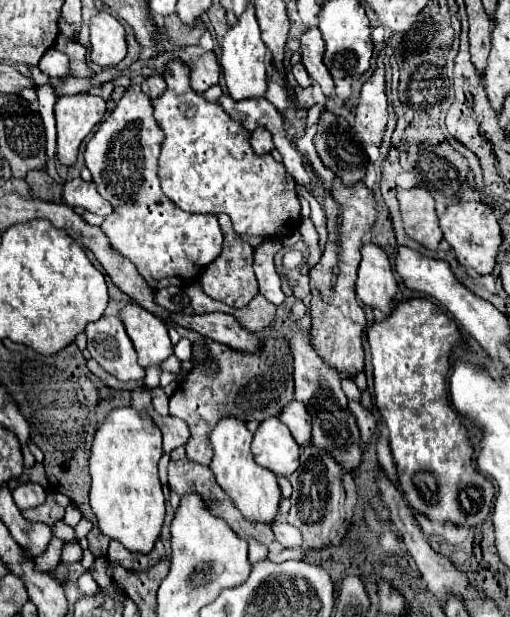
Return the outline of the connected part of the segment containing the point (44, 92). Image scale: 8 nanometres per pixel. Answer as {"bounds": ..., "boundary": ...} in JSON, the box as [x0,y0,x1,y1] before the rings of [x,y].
{"bounds":[37,85,64,184],"boundary":[[[42,85],[37,87],[37,96],[40,117],[44,124],[46,138],[46,154],[48,156],[47,171],[49,175],[60,184],[64,181],[60,178],[56,171],[55,153],[56,153],[56,122],[54,116],[54,105],[57,101],[57,95],[50,85]]]}

